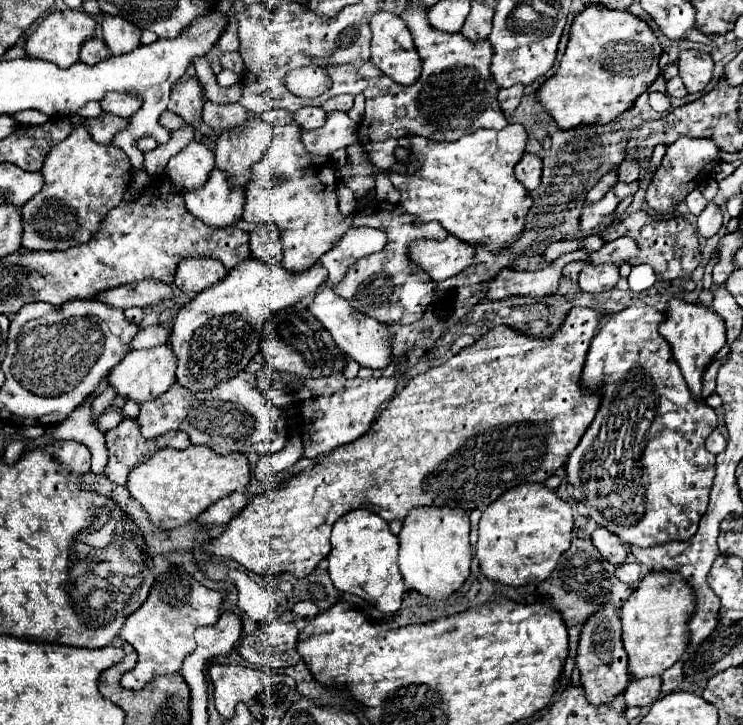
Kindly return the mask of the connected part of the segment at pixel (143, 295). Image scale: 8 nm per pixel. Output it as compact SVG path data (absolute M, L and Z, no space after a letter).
M152 280L138 282L136 286L116 286L114 290L104 290L94 296L94 300L98 302L116 306L122 310L130 306L140 306L140 308L154 306L164 298L172 298L172 286L164 282L152 282Z

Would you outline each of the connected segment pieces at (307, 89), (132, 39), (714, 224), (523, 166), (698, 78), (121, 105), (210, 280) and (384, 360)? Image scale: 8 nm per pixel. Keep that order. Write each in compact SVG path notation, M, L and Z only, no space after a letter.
M304 66L288 72L284 86L300 98L316 98L332 86L332 80L324 66Z
M104 16L102 20L104 42L110 48L110 54L126 54L140 46L140 28L132 26L120 16Z
M708 202L706 208L702 210L702 214L698 216L698 234L704 238L712 238L722 226L722 210L716 202Z
M526 152L520 158L520 162L516 164L514 174L520 182L524 182L524 186L528 190L534 190L540 184L540 178L542 178L542 160L540 160L540 156Z
M686 50L678 58L680 78L690 94L700 92L706 88L706 84L712 80L714 60L708 52L702 50Z
M112 92L112 94L106 94L100 104L102 104L102 110L104 112L112 112L116 116L130 118L130 116L134 116L140 110L142 98L140 96L134 96L134 94Z
M188 258L180 262L174 276L174 284L178 290L186 294L198 294L210 288L212 284L220 282L224 276L226 276L226 270L224 266L220 266L220 262L212 258L200 258L200 260Z
M324 286L316 292L312 298L312 304L308 310L326 326L326 330L332 334L336 346L346 352L352 360L356 360L362 368L372 368L372 370L384 370L390 360L392 360L392 346L390 346L390 332L384 322L378 322L376 318L370 318L358 310L354 310L344 298L336 296L332 288Z

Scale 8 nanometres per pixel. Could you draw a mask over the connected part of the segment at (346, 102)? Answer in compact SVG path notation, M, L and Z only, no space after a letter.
M342 94L342 96L336 96L336 98L328 100L322 108L328 110L328 112L334 112L334 110L348 112L352 106L354 106L354 96L352 96L352 94Z

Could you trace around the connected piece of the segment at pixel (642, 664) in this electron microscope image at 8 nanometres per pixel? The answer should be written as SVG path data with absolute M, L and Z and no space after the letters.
M662 570L642 576L638 588L622 606L622 642L630 656L628 670L634 678L660 676L680 660L690 642L688 622L694 612L696 596L678 572Z

